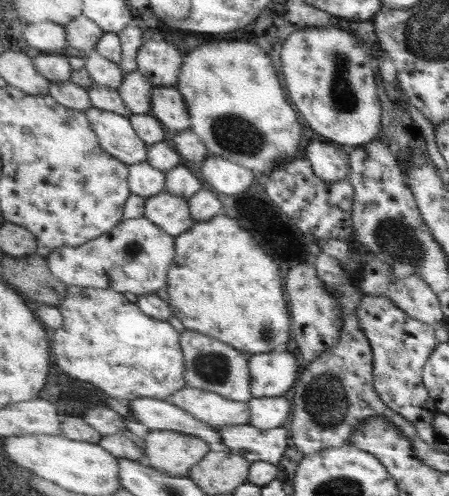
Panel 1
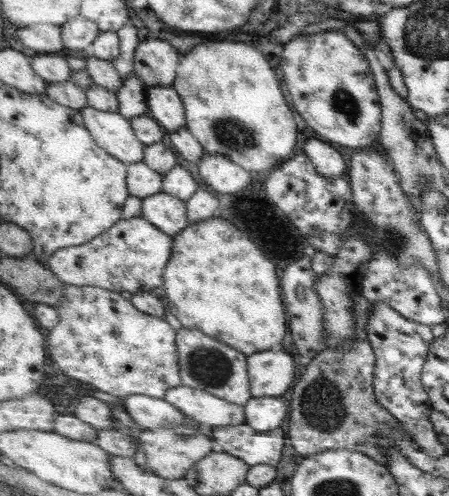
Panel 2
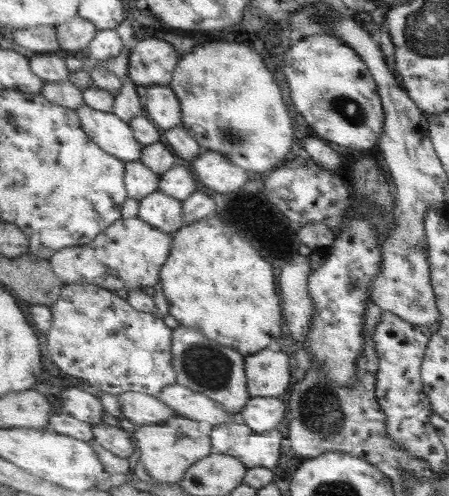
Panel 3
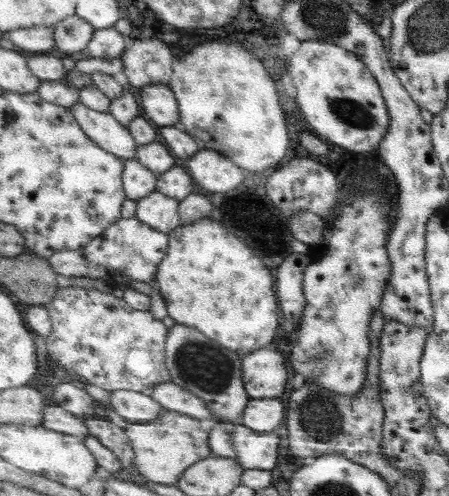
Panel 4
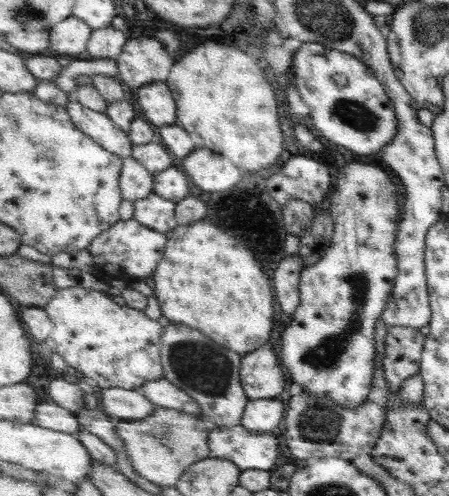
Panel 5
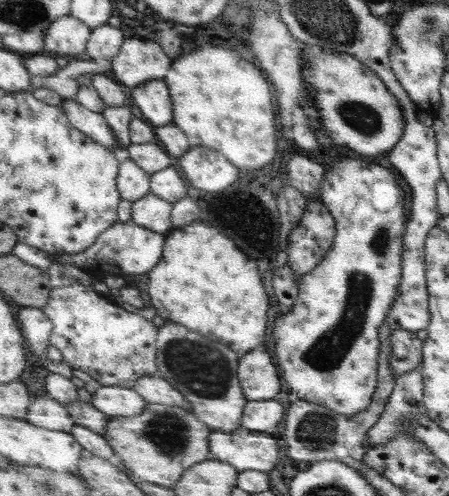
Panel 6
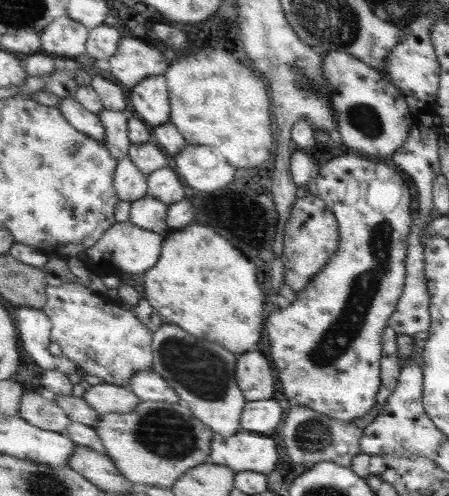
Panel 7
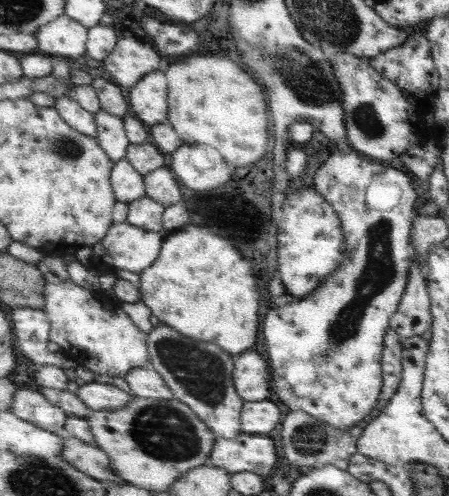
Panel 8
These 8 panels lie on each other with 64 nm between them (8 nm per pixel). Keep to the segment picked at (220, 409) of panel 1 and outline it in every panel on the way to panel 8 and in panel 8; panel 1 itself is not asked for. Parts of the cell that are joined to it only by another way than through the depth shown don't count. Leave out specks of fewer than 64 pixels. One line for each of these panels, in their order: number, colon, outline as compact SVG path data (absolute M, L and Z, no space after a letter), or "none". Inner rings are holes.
2: M173 386L163 398L173 408L177 408L189 422L207 424L211 428L219 426L239 426L245 422L245 414L241 406L233 406L223 402L221 398L211 396L203 390L193 390L189 386Z
3: M181 384L163 386L155 398L161 400L165 406L169 406L177 416L191 418L195 422L207 422L215 426L215 424L229 424L233 420L233 416L225 414L217 402Z
4: M159 382L151 388L149 394L163 410L171 410L177 414L185 414L189 418L195 420L205 420L205 418L213 418L209 414L209 410L203 406L201 398L193 396L189 390L175 386L173 382Z
5: M163 376L157 380L147 380L143 382L141 390L139 390L153 406L165 406L169 410L181 410L185 414L197 416L199 408L193 402L193 398L189 398L183 390L179 390L177 386L173 386L171 382L167 382Z
6: M141 376L137 378L137 382L133 384L133 388L147 404L165 404L165 406L179 406L179 408L185 408L189 410L189 402L165 380L165 378L159 378L159 376Z
7: M137 370L127 384L129 392L133 392L139 400L151 402L179 402L177 394L171 390L169 384L155 372L155 370Z
8: M149 366L143 368L131 368L123 380L129 386L129 392L139 398L173 398L173 392L169 386L165 386L163 378L151 370Z

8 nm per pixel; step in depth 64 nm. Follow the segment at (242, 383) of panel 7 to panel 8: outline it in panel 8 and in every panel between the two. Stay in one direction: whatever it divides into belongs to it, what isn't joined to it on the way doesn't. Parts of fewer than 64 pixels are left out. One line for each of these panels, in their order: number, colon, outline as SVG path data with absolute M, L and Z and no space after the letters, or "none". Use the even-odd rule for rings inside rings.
8: M241 352L235 356L231 382L243 402L261 402L265 396L269 396L265 366L267 362L261 358L261 354Z

